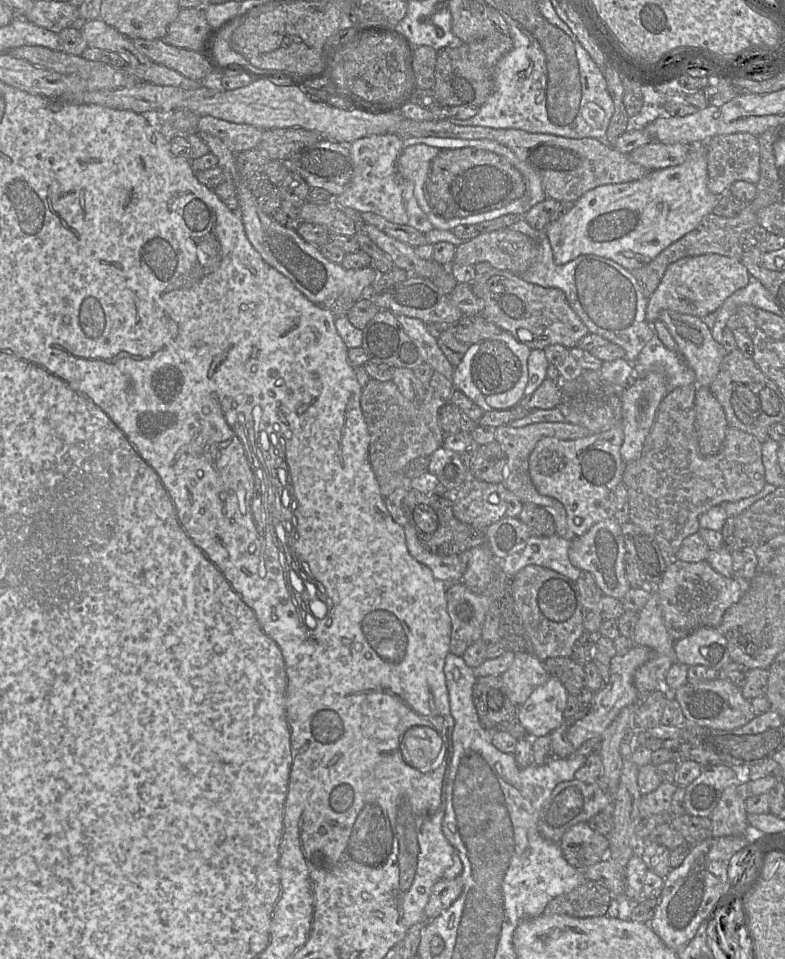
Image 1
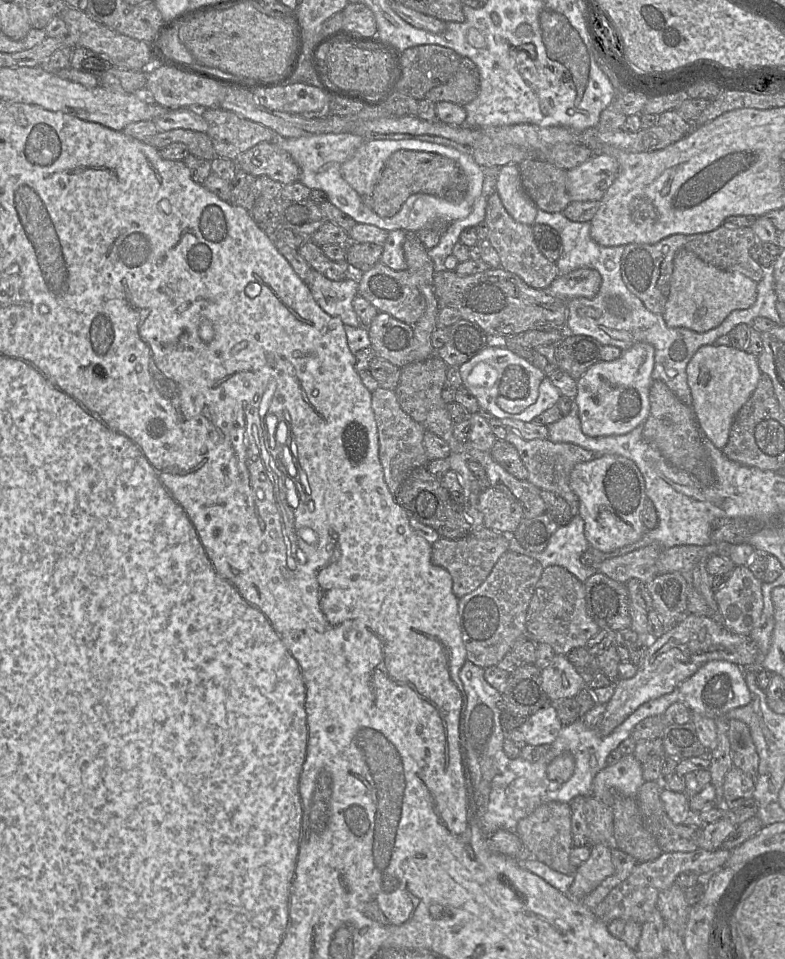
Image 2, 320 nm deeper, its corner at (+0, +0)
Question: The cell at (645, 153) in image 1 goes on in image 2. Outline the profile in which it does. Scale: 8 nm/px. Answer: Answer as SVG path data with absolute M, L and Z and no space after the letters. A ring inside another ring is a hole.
M594 154L584 163L566 171L566 189L571 202L600 201L619 172L615 158Z

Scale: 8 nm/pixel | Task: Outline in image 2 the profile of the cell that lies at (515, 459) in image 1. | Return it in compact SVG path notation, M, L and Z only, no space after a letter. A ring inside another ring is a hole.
M508 429L505 440L517 449L528 471L527 481L540 490L547 490L562 497L568 503L572 515L577 515L578 499L570 487L570 473L577 464L592 460L595 454L573 443L555 443L548 439L527 440L512 429Z

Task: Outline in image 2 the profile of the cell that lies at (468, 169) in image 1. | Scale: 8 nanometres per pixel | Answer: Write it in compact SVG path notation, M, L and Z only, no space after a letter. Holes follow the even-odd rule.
M399 150L387 159L374 189L362 199L380 217L390 218L413 194L430 194L448 202L459 202L465 192L466 178L452 159L436 153Z

